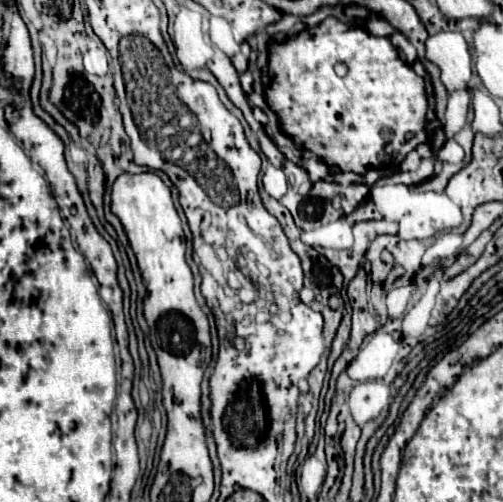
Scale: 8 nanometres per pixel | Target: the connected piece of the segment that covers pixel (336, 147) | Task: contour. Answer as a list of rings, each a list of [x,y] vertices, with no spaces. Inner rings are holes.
[[[331,17],[285,43],[273,43],[269,47],[269,73],[271,85],[267,89],[267,103],[279,115],[283,131],[293,137],[297,147],[315,153],[329,167],[335,165],[341,171],[365,175],[369,169],[397,165],[409,151],[427,141],[427,95],[423,79],[399,57],[399,51],[387,37],[369,35],[359,27],[349,27]],[[337,63],[347,65],[345,77],[337,77],[333,69]],[[337,113],[341,113],[343,119],[337,119]]]

